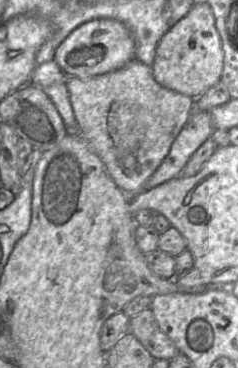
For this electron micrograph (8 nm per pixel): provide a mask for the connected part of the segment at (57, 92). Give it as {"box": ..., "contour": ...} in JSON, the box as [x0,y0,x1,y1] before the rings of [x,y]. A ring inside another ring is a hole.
{"box":[30,59,76,131],"contour":[[[54,59],[36,66],[30,83],[44,89],[59,112],[68,131],[76,131],[76,119],[71,106],[65,81],[67,76]]]}

